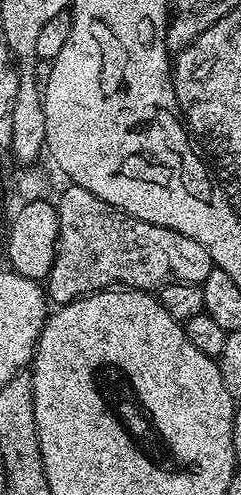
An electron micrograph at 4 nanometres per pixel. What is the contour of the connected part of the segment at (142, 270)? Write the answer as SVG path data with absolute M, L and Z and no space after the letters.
M69 184L66 187L61 199L56 199L55 202L59 216L59 236L55 264L51 264L47 279L47 297L50 303L66 306L76 298L110 288L157 292L167 284L200 284L214 270L207 248L203 248L203 244L199 244L191 236L183 236L183 232L175 232L159 224L147 224L147 220L139 220L107 204L107 200L99 200L95 192L87 192L87 188L82 186Z

